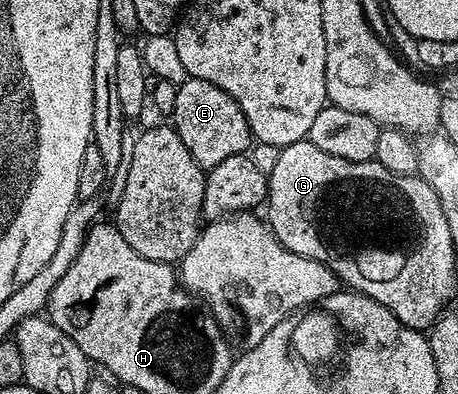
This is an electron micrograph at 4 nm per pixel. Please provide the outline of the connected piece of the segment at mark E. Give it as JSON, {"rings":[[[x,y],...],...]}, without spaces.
{"rings":[[[187,77],[178,86],[172,125],[180,140],[184,140],[184,148],[192,152],[192,160],[207,172],[220,164],[220,160],[228,160],[228,156],[246,154],[252,145],[248,120],[244,112],[240,112],[240,104],[236,104],[228,92],[216,88],[216,84],[208,84],[208,80]]]}

